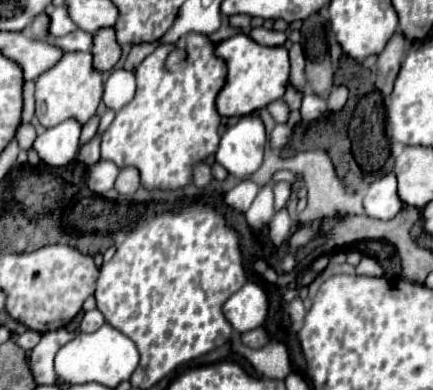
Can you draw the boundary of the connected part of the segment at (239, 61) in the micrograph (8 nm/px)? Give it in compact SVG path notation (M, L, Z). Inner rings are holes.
M234 35L216 47L216 55L228 63L226 85L216 99L216 109L222 117L244 117L284 97L290 79L290 61L286 47L268 47L252 41L248 35Z

